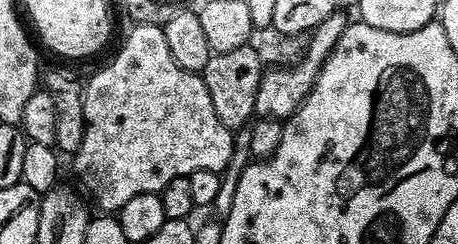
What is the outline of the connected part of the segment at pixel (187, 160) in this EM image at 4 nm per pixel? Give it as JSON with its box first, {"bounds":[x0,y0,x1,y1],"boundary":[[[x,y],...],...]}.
{"bounds":[73,24,234,214],"boundary":[[[135,24],[132,29],[132,32],[124,38],[119,53],[100,72],[93,73],[91,81],[83,88],[83,141],[77,151],[73,153],[75,172],[79,175],[80,182],[87,187],[88,194],[103,207],[100,209],[107,214],[118,213],[119,208],[125,206],[125,202],[129,202],[129,198],[137,198],[137,194],[162,192],[163,187],[169,182],[173,182],[173,178],[178,176],[191,176],[197,170],[213,170],[221,173],[234,150],[232,129],[221,126],[220,120],[217,119],[217,113],[213,111],[213,101],[209,98],[209,90],[205,90],[202,75],[189,70],[181,70],[181,66],[177,66],[177,62],[173,62],[173,54],[169,54],[169,46],[165,43],[162,27],[157,24]]]}

